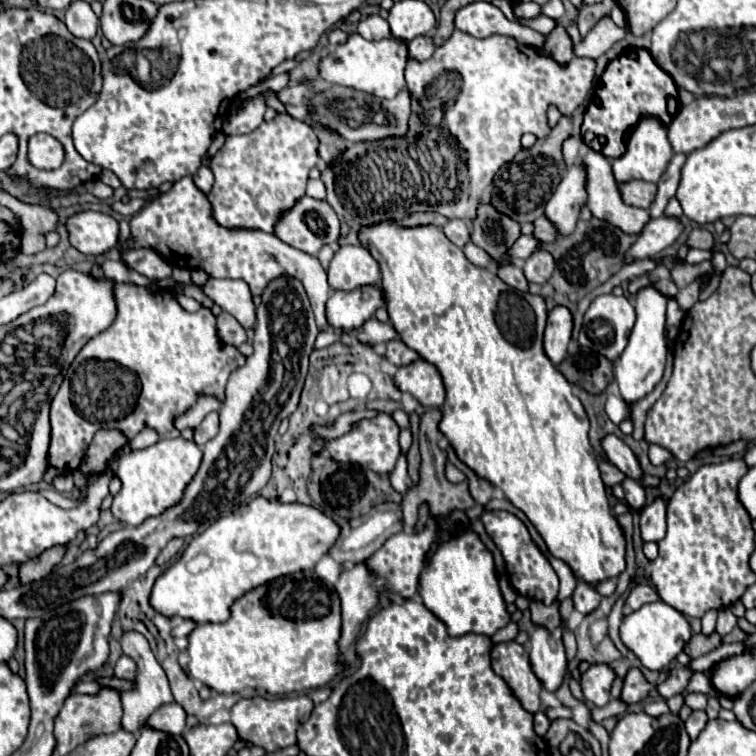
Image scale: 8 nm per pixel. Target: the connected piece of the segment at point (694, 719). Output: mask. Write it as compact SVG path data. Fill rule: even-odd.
M692 711L692 715L686 721L686 731L690 735L690 741L694 741L700 735L700 731L706 727L706 723L708 723L708 717L704 711Z

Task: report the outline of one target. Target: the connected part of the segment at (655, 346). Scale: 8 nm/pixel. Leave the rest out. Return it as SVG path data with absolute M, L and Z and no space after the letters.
M646 285L636 293L634 307L638 313L636 325L632 329L632 335L628 339L624 353L616 361L616 381L620 385L620 395L626 403L638 401L654 389L654 385L662 379L666 353L668 353L666 329L664 329L666 327L666 297L654 285Z

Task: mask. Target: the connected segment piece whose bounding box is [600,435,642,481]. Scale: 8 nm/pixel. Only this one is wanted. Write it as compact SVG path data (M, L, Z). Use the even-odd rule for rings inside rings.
M604 435L600 441L602 441L602 449L604 449L608 461L612 465L616 465L628 477L632 477L632 479L638 481L640 475L642 475L642 471L640 471L638 459L630 451L630 447L626 443L622 443L616 435Z

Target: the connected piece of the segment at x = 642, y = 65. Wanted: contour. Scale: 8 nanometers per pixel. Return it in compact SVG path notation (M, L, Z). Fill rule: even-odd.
M626 49L620 57L610 61L606 67L602 81L596 89L596 101L592 101L586 109L582 123L582 139L594 151L604 153L608 159L616 159L626 151L626 139L634 131L640 119L656 117L664 125L672 121L668 115L668 99L678 99L678 87L672 77L656 65L652 55L646 49ZM598 137L604 137L606 143L600 145Z

